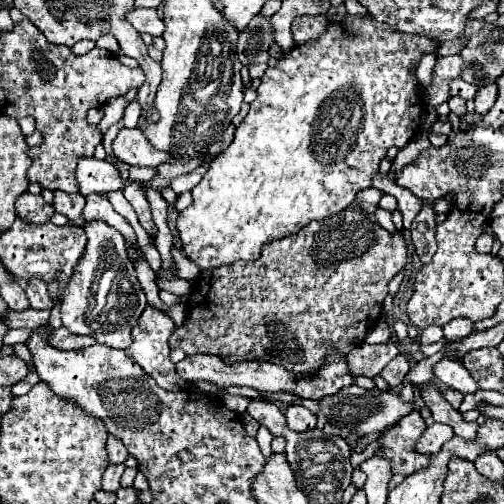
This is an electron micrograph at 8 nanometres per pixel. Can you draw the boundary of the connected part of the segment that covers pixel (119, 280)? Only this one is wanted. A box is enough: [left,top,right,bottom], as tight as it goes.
[61,221,145,349]

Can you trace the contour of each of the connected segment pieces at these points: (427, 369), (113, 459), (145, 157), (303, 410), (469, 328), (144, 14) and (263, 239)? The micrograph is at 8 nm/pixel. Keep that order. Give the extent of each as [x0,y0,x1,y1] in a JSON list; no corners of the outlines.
[[407,349,444,385],[107,437,129,465],[113,129,171,167],[285,405,317,431],[443,317,473,341],[127,9,165,37],[177,15,437,269]]

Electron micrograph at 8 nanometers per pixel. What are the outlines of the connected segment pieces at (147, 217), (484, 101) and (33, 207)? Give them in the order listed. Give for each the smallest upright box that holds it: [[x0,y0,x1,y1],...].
[[123,183,157,235],[475,85,497,115],[15,193,55,225]]

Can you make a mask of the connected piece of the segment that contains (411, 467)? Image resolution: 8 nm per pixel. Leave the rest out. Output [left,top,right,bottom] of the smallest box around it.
[377,409,429,475]

